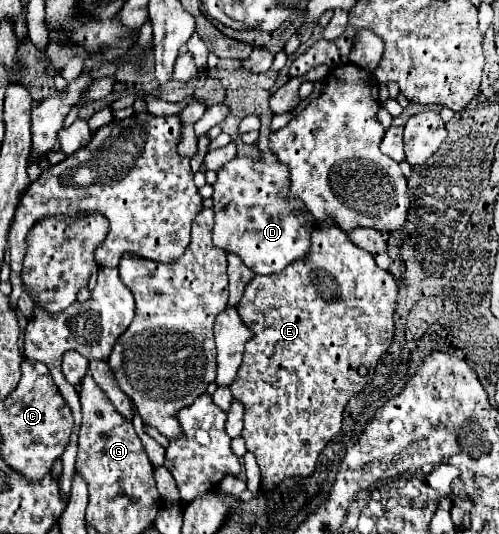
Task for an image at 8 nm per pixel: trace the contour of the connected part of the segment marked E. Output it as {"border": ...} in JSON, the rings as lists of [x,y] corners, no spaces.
{"border":[[[330,228],[330,230],[312,230],[312,248],[308,252],[308,256],[294,260],[288,268],[284,268],[284,272],[278,272],[276,276],[254,276],[254,280],[248,284],[248,288],[244,290],[244,296],[238,304],[240,316],[242,320],[254,330],[254,338],[246,344],[244,350],[244,360],[238,368],[238,376],[236,380],[230,384],[232,396],[236,400],[242,400],[246,406],[244,412],[244,430],[242,436],[246,440],[246,448],[256,456],[256,462],[260,466],[262,472],[262,490],[270,490],[274,486],[278,486],[282,480],[286,478],[294,478],[294,476],[310,476],[314,472],[318,454],[324,450],[324,446],[328,444],[328,440],[340,430],[342,426],[342,412],[344,406],[348,404],[348,400],[352,396],[356,396],[364,384],[370,380],[376,364],[382,360],[384,352],[388,350],[390,342],[392,342],[392,332],[394,332],[394,306],[396,306],[396,294],[398,294],[398,286],[394,276],[388,270],[382,270],[376,266],[374,256],[370,252],[364,252],[360,248],[356,248],[344,230],[340,228]]]}

